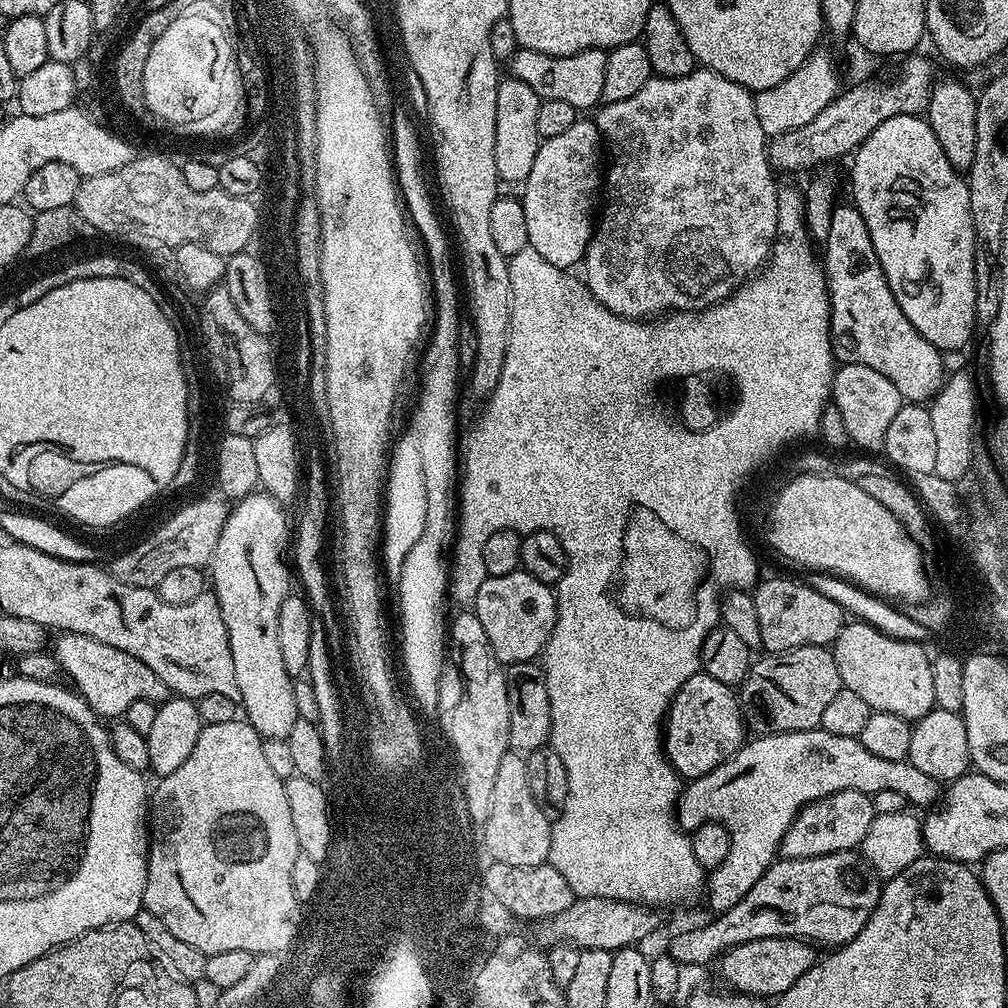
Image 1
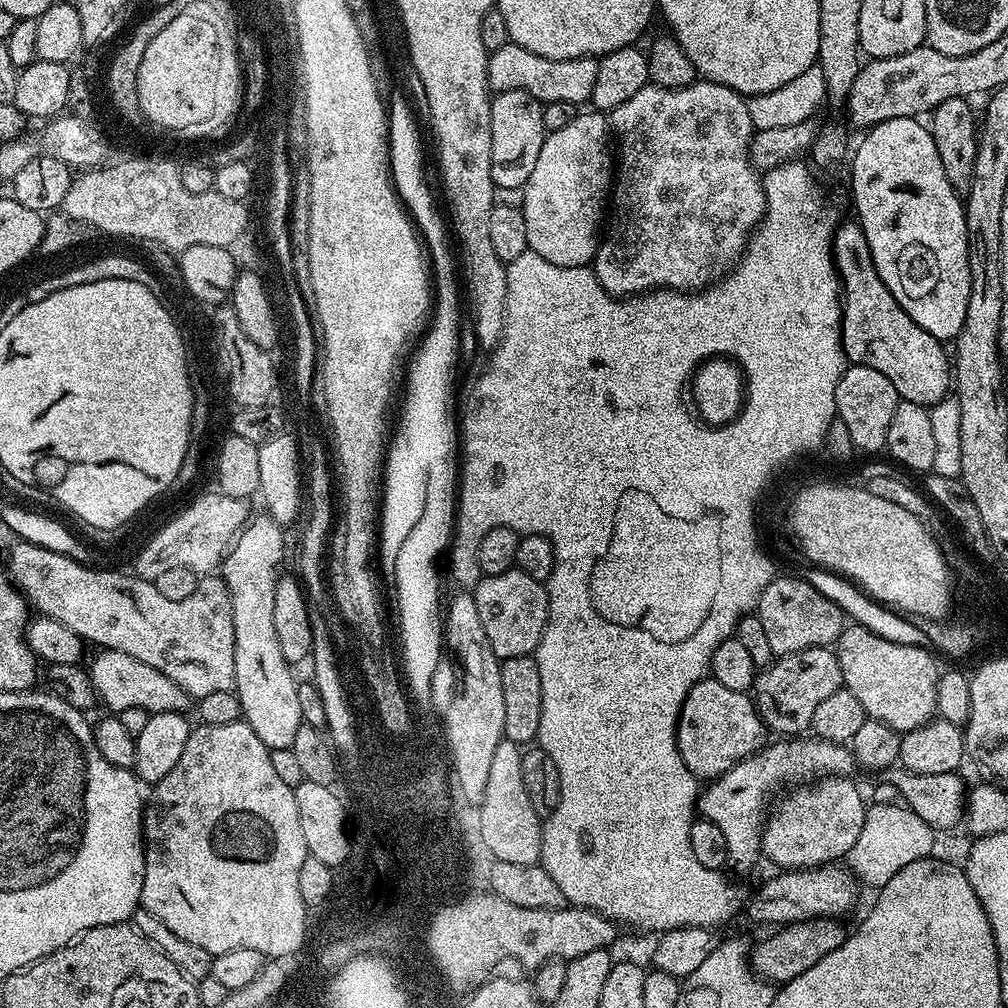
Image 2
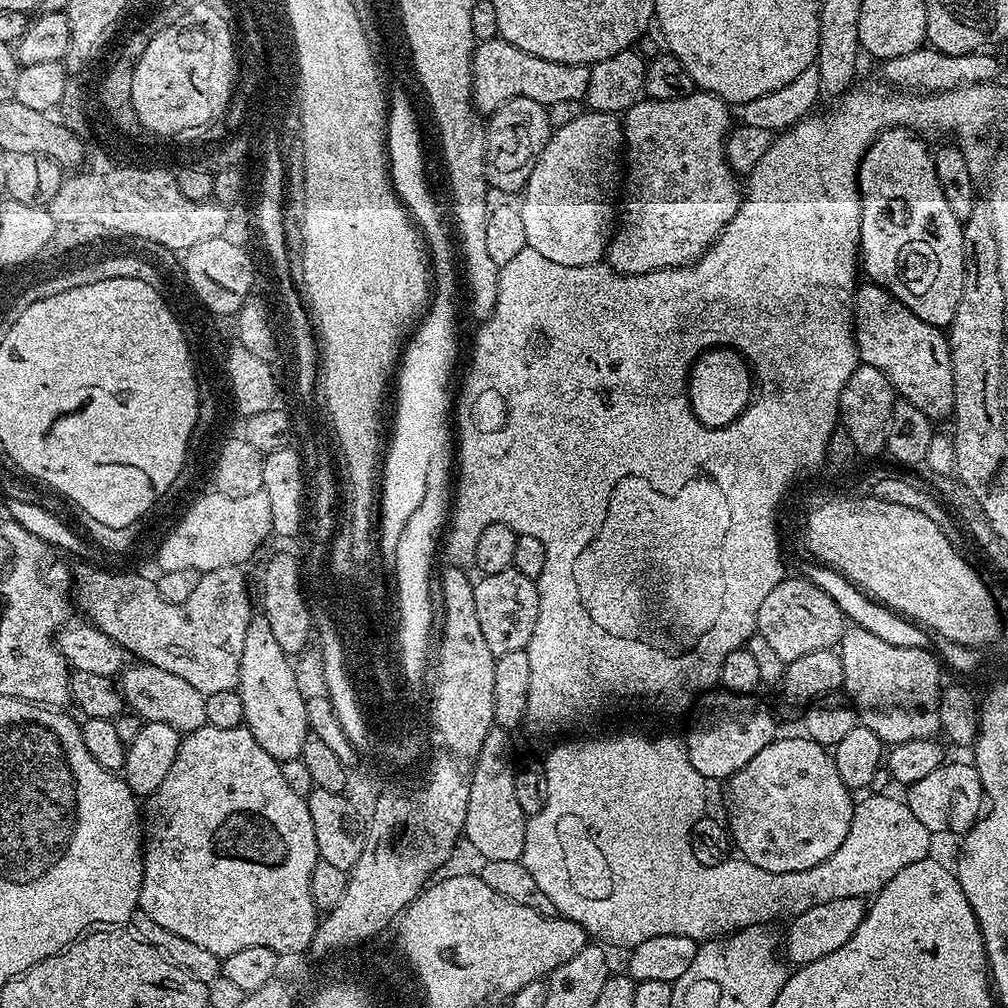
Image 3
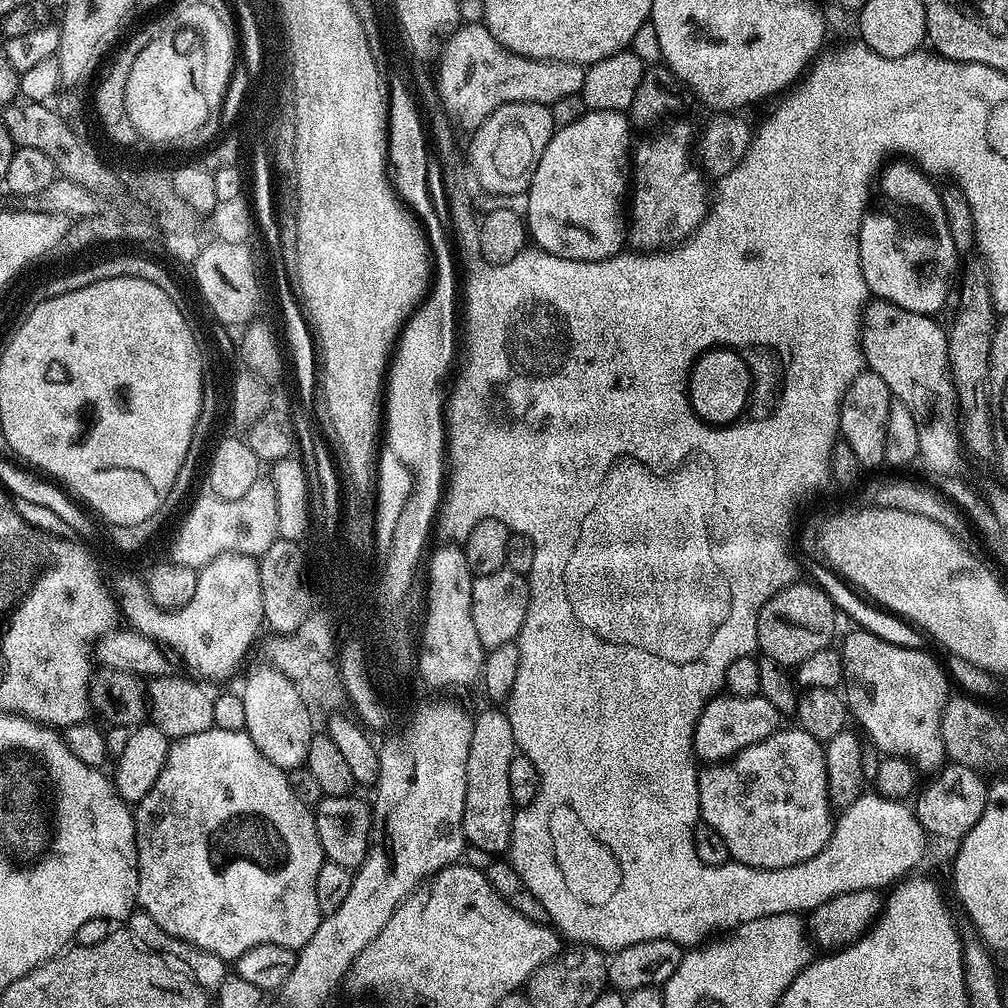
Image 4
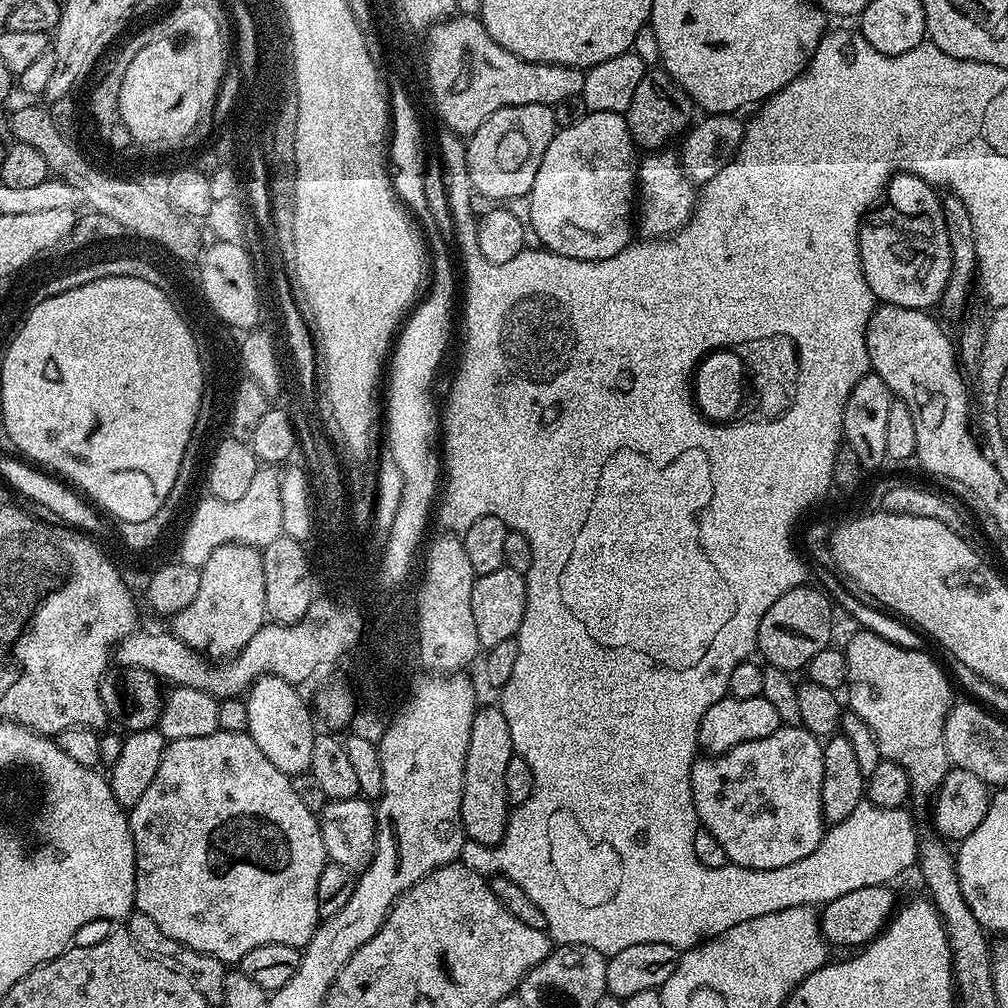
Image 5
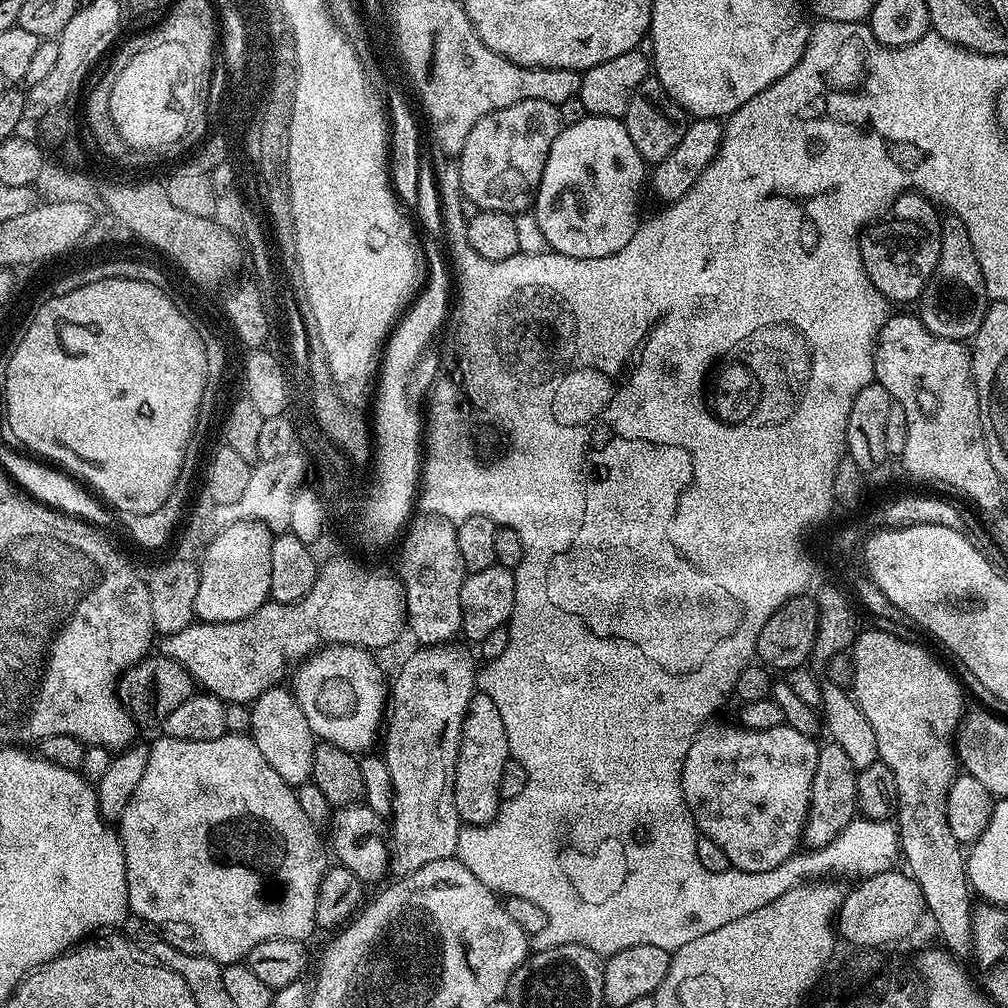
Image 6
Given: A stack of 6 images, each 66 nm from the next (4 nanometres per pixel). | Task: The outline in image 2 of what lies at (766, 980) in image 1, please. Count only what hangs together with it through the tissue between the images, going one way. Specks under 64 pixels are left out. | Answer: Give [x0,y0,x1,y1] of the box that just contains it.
[750,918,850,986]

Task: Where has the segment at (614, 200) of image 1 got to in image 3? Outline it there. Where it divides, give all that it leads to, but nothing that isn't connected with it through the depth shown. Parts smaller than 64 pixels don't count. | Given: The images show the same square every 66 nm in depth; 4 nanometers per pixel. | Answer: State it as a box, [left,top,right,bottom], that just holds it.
[606,90,742,276]

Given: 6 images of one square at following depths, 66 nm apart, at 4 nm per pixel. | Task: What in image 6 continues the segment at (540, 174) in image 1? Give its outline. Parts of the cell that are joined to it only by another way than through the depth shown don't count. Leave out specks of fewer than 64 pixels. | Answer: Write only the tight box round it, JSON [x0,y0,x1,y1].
[534,116,646,260]

